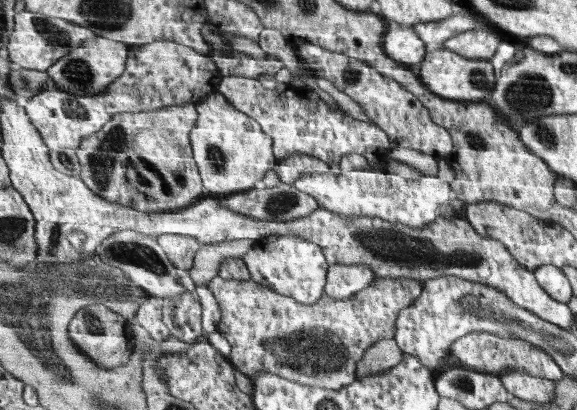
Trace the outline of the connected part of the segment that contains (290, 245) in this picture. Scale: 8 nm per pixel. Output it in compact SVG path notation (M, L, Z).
M298 236L267 237L255 242L255 247L247 252L243 262L258 284L284 296L292 296L302 304L316 304L326 293L330 265L324 249L314 241Z

